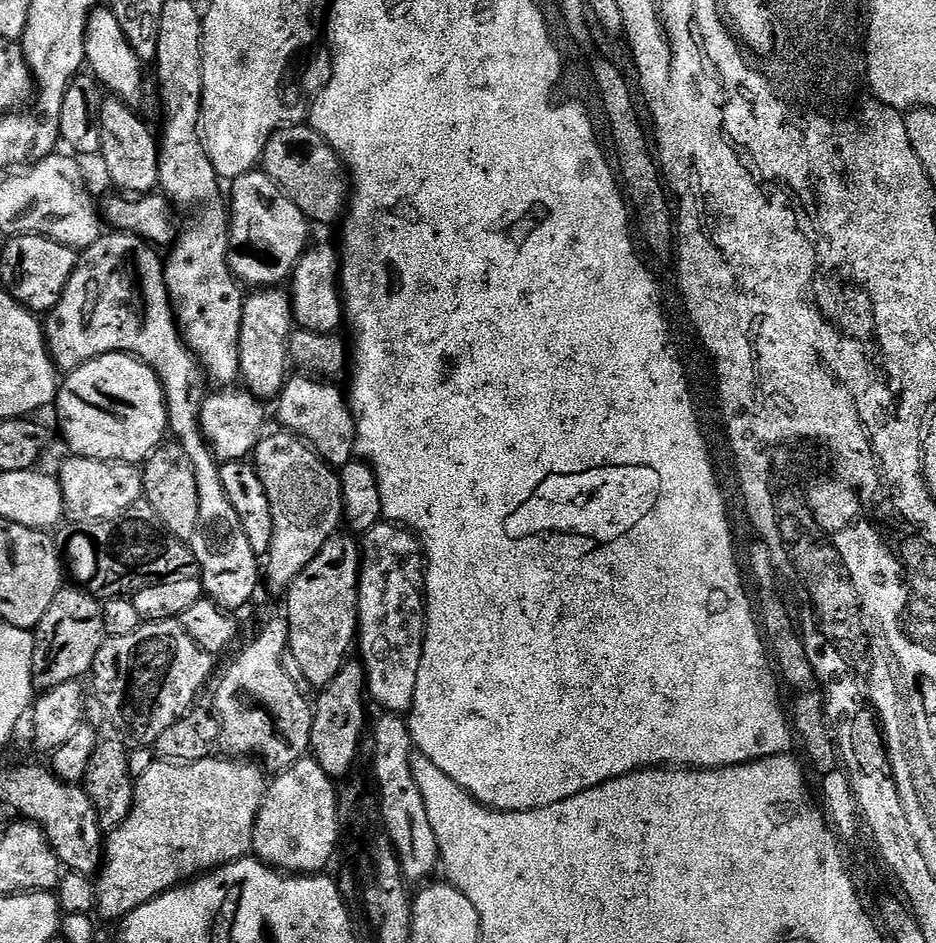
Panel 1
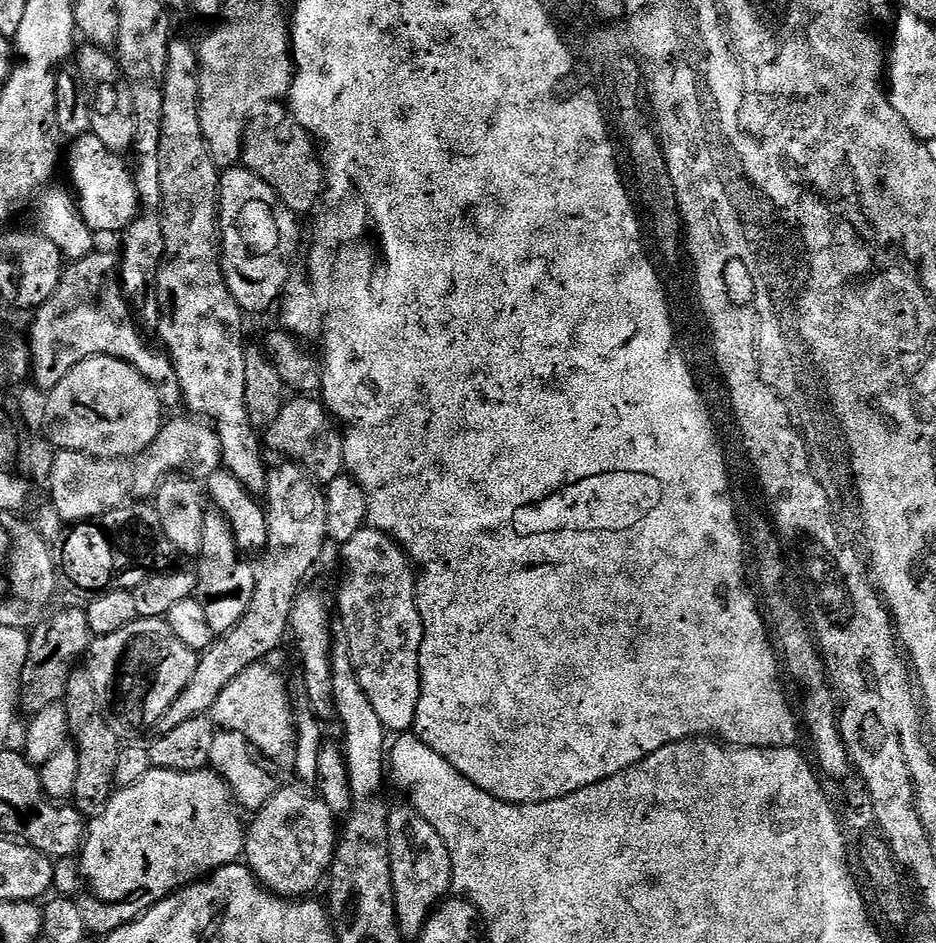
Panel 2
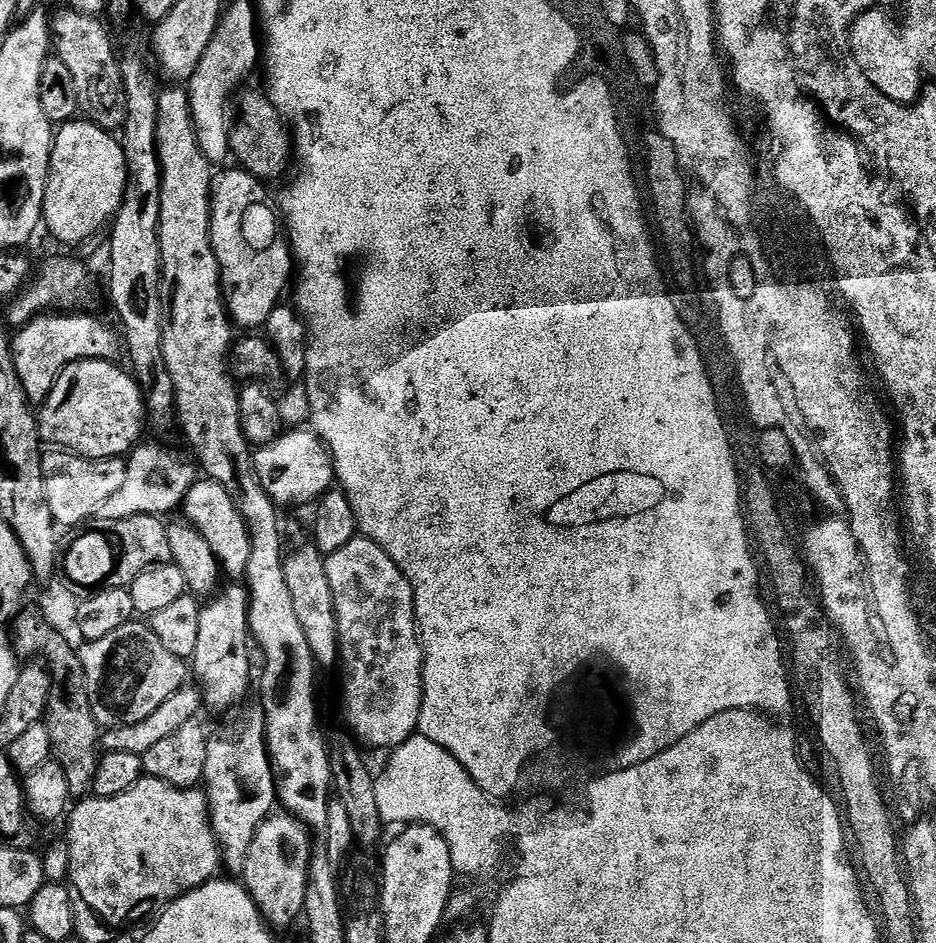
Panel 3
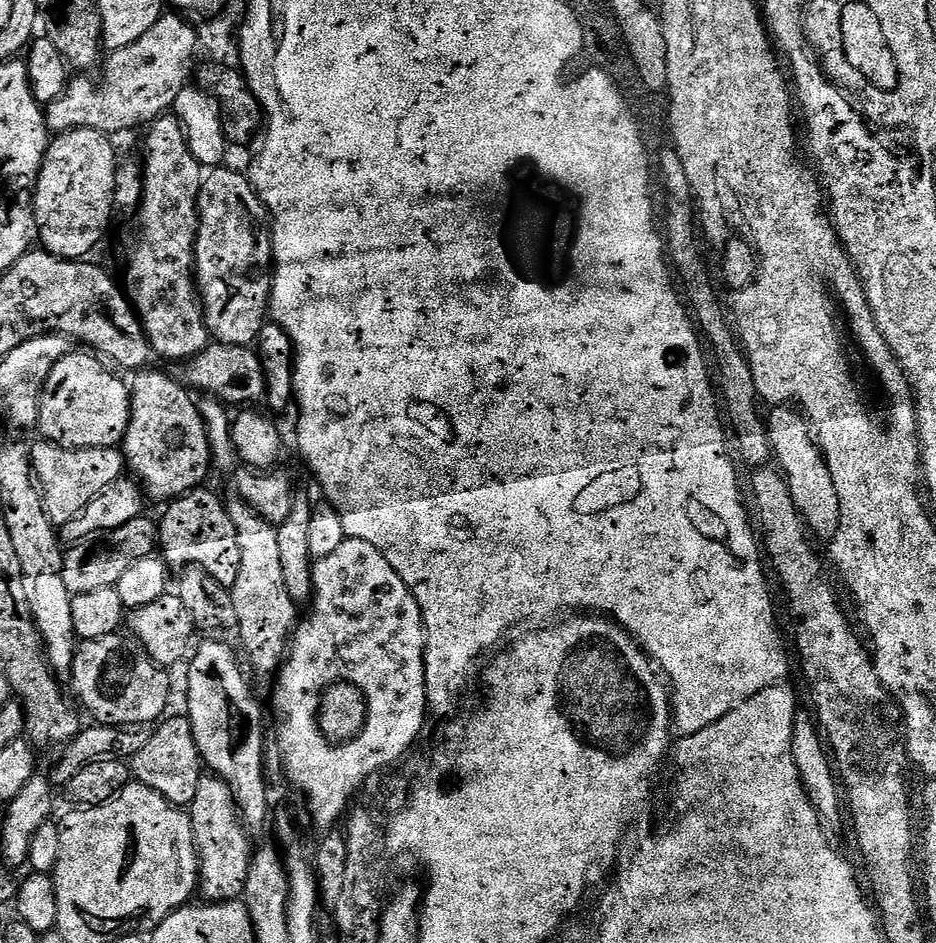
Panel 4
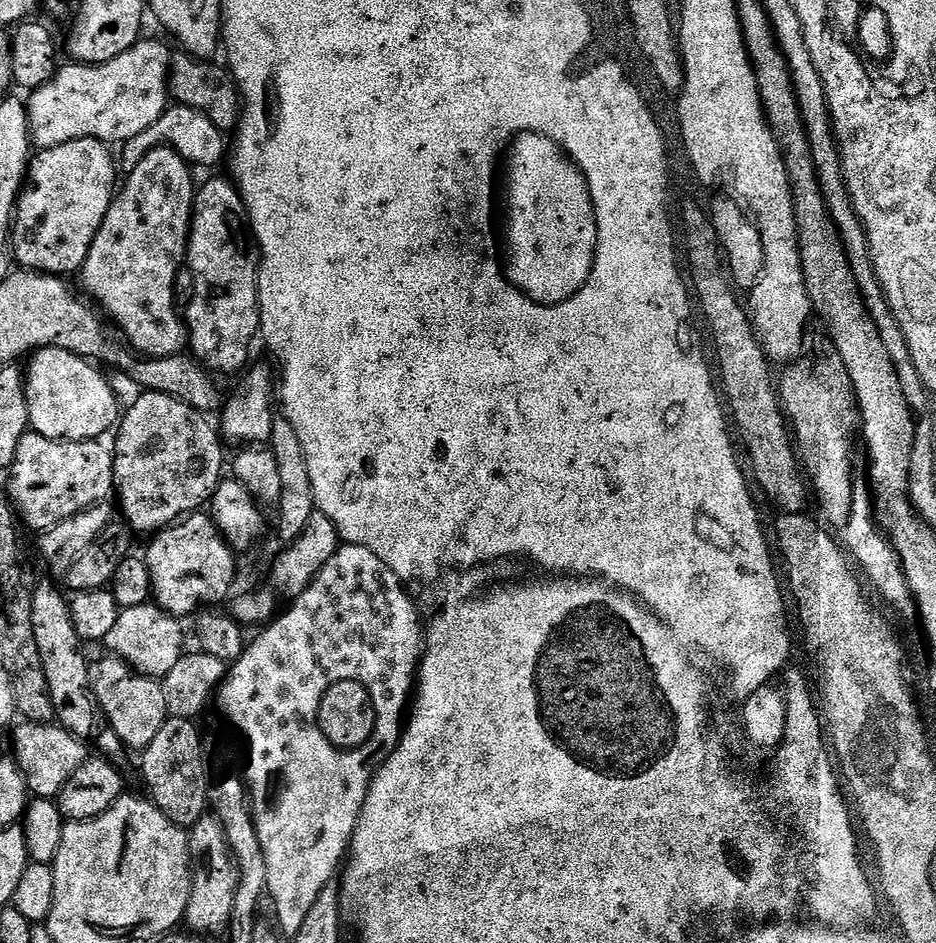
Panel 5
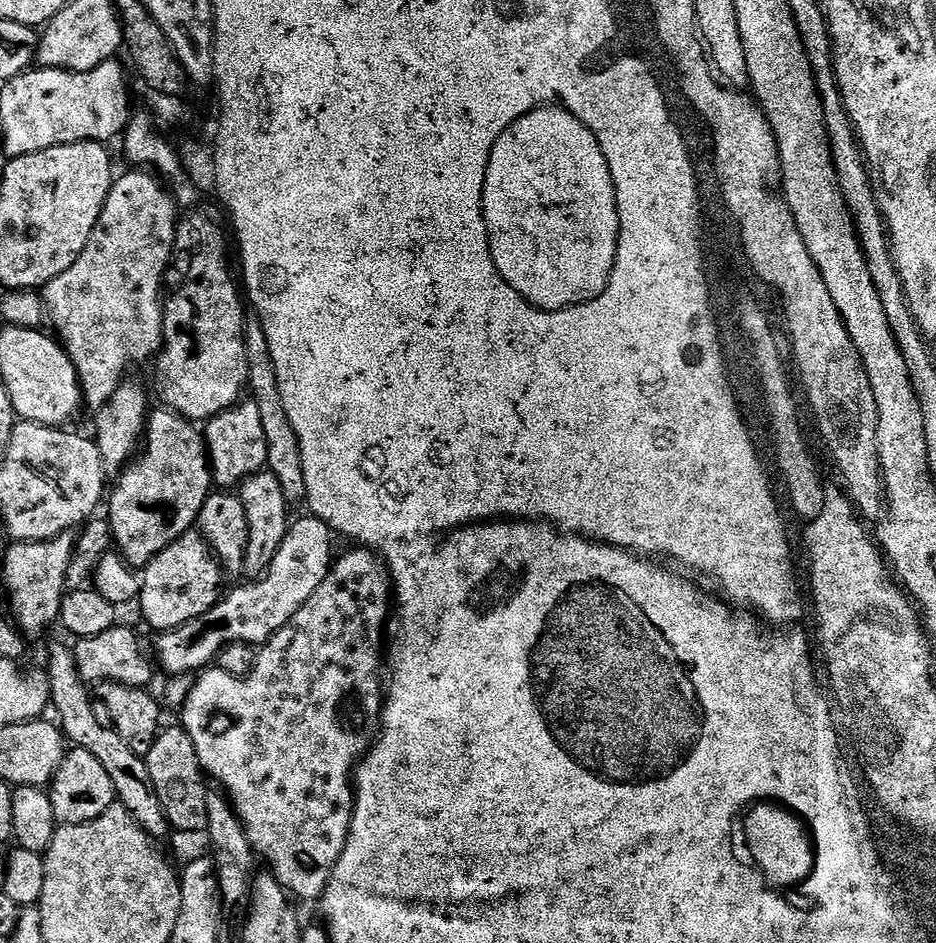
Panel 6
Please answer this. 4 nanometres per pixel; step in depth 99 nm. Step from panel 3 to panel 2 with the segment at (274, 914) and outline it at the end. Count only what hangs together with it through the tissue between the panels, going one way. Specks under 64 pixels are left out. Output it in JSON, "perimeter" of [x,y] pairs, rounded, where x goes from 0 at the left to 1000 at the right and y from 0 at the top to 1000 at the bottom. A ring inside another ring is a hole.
{"perimeter":[[[304,834],[268,866],[261,889],[260,911],[269,928],[281,941],[300,954],[323,954],[334,949],[338,941],[347,936],[355,918],[355,907],[359,905],[361,894],[361,870],[356,865],[353,855],[337,839],[328,840],[328,835]]]}

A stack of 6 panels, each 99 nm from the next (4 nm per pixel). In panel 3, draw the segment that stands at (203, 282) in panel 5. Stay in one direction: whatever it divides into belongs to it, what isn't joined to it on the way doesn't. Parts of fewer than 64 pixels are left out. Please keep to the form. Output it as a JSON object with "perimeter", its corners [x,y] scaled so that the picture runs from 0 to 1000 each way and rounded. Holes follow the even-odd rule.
{"perimeter":[[[251,177],[232,181],[226,192],[226,264],[235,283],[239,324],[249,345],[261,348],[256,350],[278,350],[300,321],[303,304],[309,304],[313,296],[314,273],[296,217],[282,200],[285,198],[260,177]]]}

